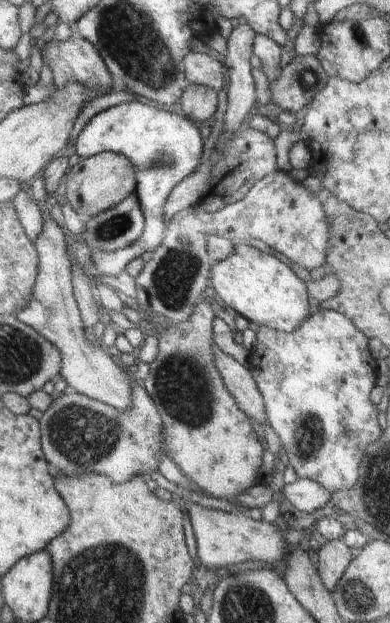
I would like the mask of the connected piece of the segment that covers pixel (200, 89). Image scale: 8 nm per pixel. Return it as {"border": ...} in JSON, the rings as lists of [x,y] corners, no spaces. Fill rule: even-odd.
{"border":[[[190,83],[182,93],[182,110],[192,120],[208,120],[217,109],[217,91],[213,88]]]}

